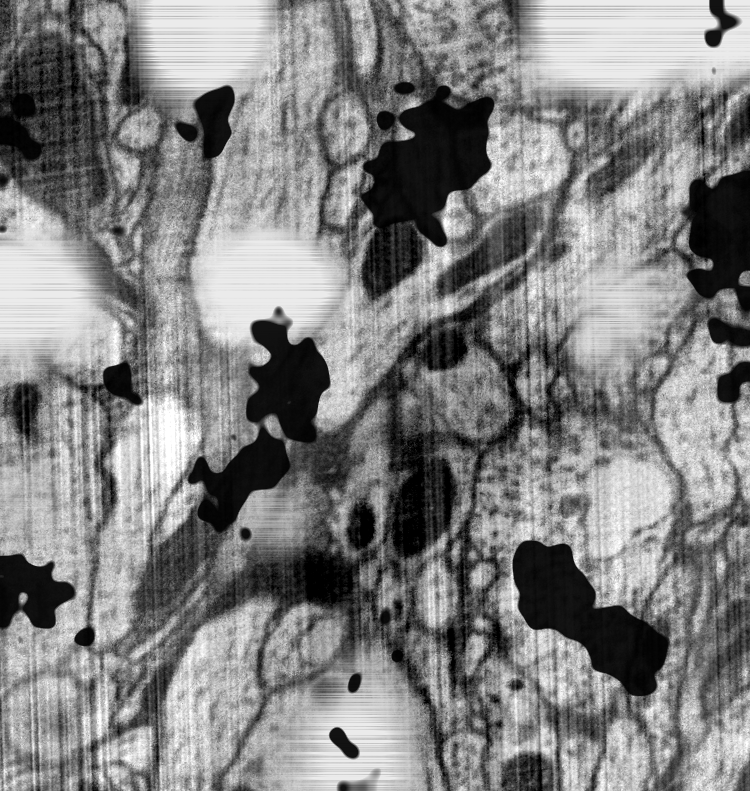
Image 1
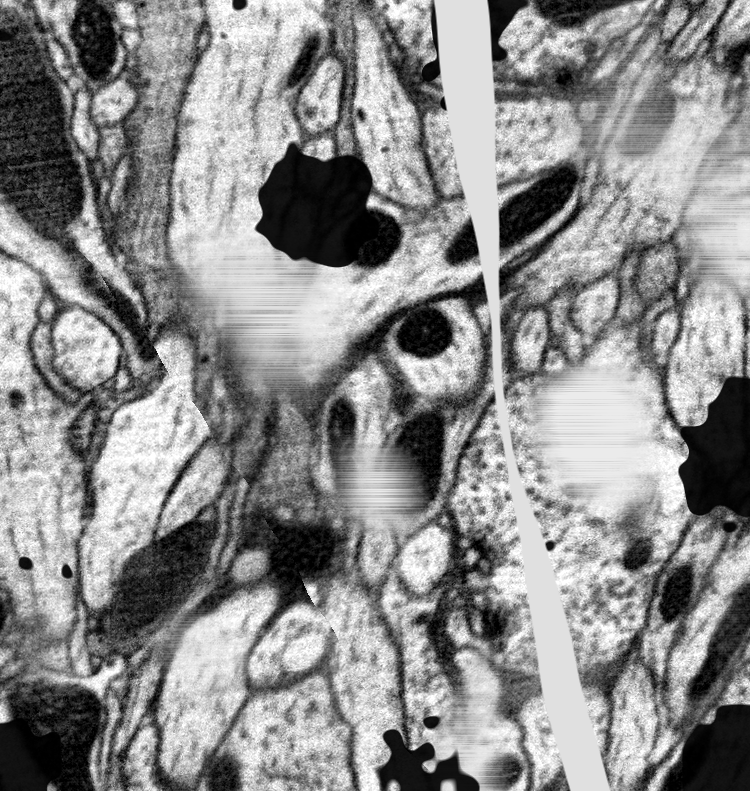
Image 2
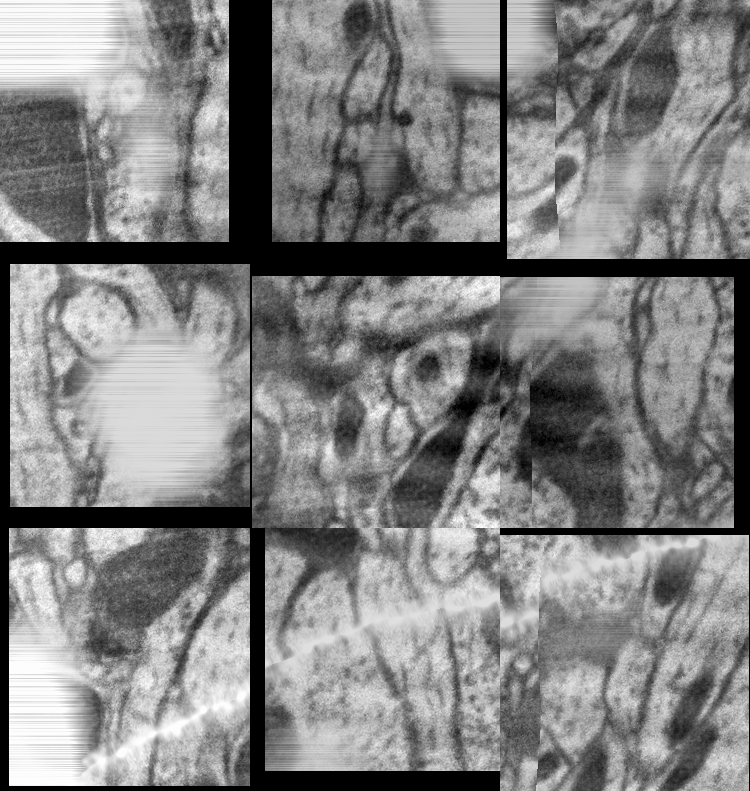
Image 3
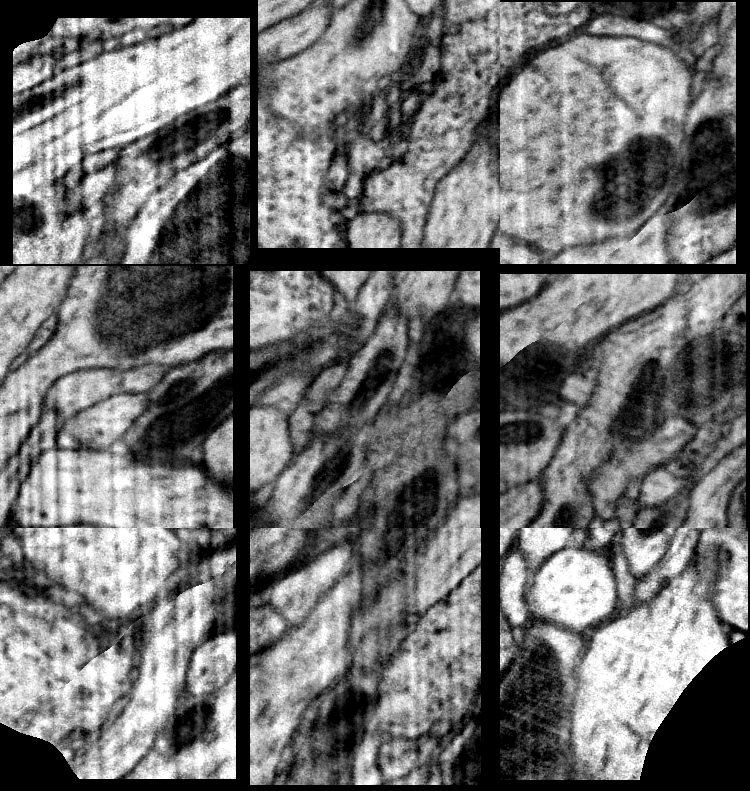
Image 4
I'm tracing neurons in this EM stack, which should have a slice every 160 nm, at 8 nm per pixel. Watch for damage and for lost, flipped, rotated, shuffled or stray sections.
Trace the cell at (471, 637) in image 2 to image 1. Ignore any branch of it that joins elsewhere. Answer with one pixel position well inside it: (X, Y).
(476, 646)

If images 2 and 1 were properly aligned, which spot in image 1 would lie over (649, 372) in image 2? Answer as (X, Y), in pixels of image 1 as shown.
(641, 387)

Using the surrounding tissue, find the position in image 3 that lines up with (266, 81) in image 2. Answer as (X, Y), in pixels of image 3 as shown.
(309, 86)

